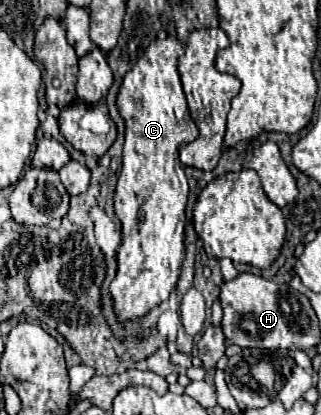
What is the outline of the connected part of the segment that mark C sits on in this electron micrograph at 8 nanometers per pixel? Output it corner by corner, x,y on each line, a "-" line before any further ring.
177,35
155,39
125,73
117,95
117,109
125,121
123,165
115,189
115,213
121,221
123,243
117,255
117,275
111,295
119,321
143,317
175,289
185,255
183,227
189,185
179,161
179,149
199,137
183,95
177,57
181,51

